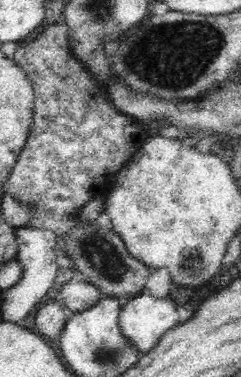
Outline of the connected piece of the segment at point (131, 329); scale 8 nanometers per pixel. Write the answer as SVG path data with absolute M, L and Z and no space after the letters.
M147 288L128 299L119 314L121 332L140 355L150 352L178 322L174 301L154 298Z

